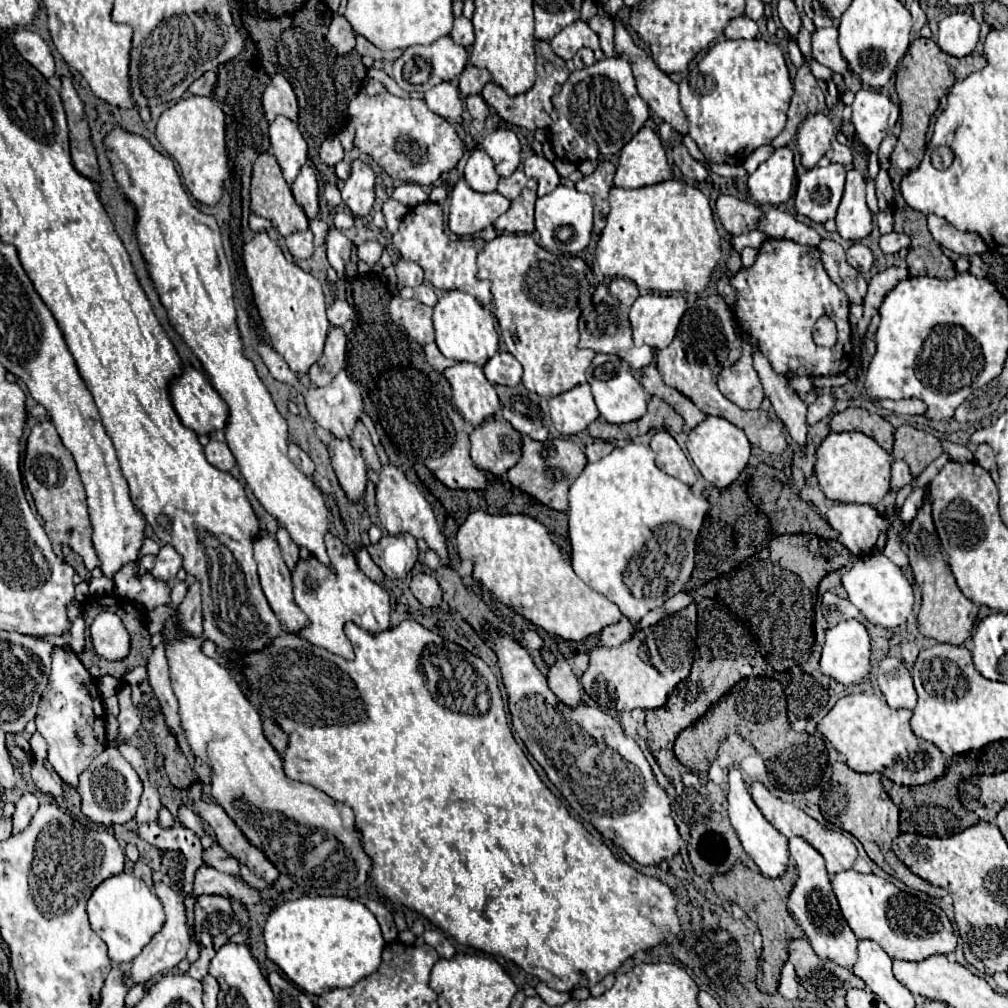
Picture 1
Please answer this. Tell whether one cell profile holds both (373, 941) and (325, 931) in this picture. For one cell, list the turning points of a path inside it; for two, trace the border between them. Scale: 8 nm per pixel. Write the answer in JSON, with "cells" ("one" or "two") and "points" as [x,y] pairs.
{"cells":"one","points":[[365,947],[348,938]]}

